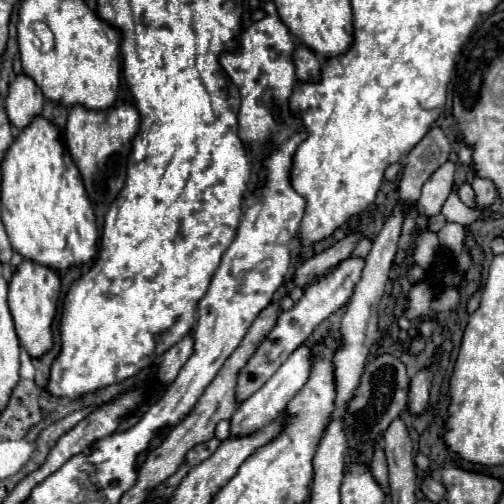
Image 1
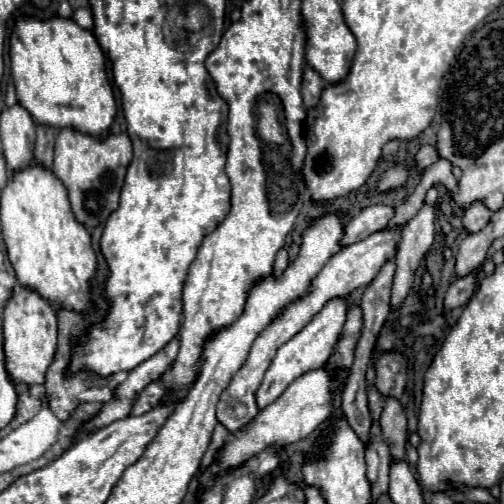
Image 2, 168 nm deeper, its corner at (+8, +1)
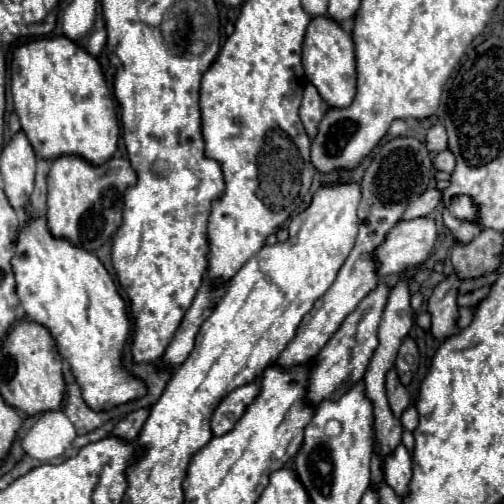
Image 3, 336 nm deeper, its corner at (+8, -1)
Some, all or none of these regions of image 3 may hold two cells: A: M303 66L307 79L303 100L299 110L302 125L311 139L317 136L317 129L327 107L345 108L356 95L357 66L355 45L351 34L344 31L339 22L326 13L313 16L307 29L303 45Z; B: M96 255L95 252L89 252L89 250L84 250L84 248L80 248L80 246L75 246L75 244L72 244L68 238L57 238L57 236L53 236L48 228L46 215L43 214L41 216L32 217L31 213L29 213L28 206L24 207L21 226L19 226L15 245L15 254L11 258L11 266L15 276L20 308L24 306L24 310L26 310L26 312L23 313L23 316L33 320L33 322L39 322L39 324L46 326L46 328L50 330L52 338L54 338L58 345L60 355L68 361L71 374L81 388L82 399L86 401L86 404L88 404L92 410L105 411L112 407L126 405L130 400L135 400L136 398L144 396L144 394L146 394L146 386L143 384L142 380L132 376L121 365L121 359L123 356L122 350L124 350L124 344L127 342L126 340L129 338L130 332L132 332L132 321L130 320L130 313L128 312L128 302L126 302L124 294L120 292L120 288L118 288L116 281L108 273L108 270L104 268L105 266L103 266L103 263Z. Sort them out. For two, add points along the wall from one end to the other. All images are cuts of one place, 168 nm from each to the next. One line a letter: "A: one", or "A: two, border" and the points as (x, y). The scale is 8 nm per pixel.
A: two, border (308, 82), (316, 88), (327, 106)
B: one

